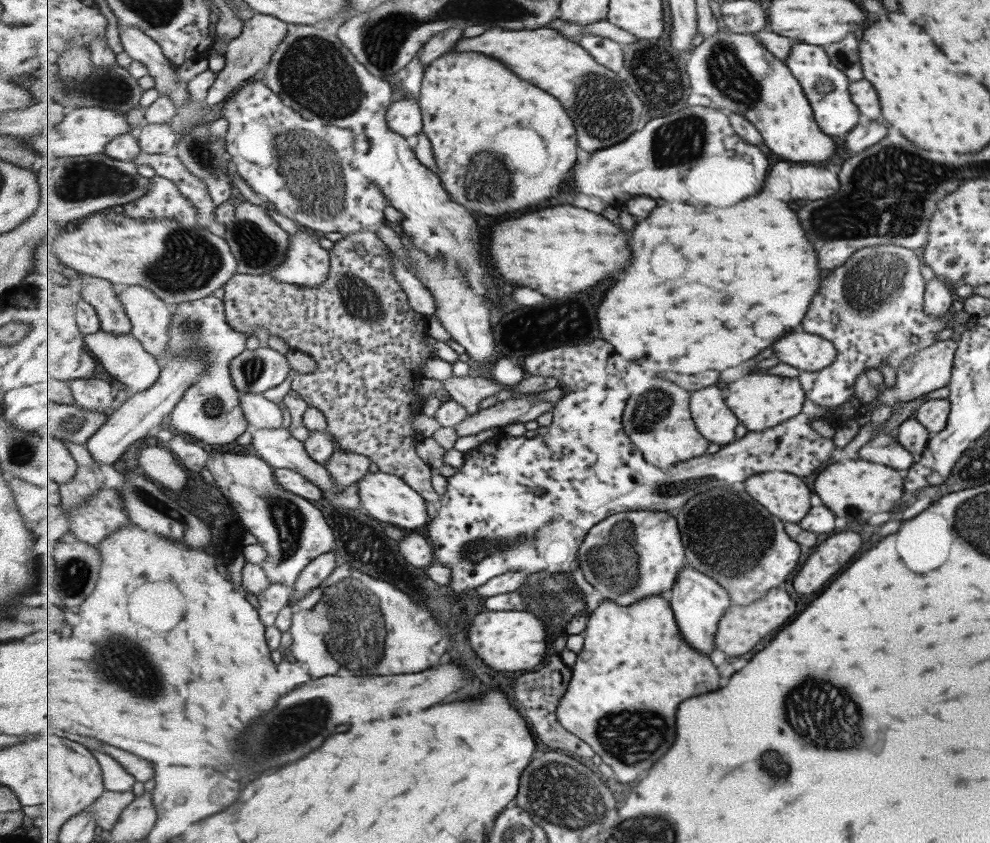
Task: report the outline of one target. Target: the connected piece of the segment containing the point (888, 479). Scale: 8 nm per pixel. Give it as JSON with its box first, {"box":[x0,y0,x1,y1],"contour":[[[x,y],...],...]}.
{"box":[813,448,903,526],"contour":[[[839,448],[834,450],[832,457],[836,462],[825,466],[814,478],[813,492],[821,498],[821,502],[837,518],[847,516],[849,526],[863,524],[873,514],[889,512],[893,508],[893,504],[903,494],[903,478],[899,476],[899,472],[891,470],[887,466],[877,466],[877,464],[871,464],[871,462],[863,462],[863,460],[847,459],[840,461],[840,453]]]}

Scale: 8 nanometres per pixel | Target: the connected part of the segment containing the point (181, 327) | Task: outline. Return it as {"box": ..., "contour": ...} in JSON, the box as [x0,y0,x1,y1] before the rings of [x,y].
{"box":[169,296,251,446],"contour":[[[207,296],[200,300],[177,305],[176,314],[169,327],[170,359],[189,352],[207,352],[209,367],[204,376],[184,393],[181,402],[170,415],[170,424],[181,434],[193,436],[211,446],[233,444],[239,436],[251,429],[251,424],[241,407],[241,395],[232,378],[231,362],[248,349],[248,333],[241,332],[227,321],[223,300]]]}

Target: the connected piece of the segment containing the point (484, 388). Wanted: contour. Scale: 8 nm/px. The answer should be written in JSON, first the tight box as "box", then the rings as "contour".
{"box":[442,376,505,416],"contour":[[[451,376],[451,378],[447,378],[442,382],[445,390],[449,392],[449,396],[467,408],[471,416],[480,411],[479,404],[485,398],[505,390],[505,386],[501,386],[501,383],[495,378],[490,380],[481,376],[463,376],[461,378]]]}

